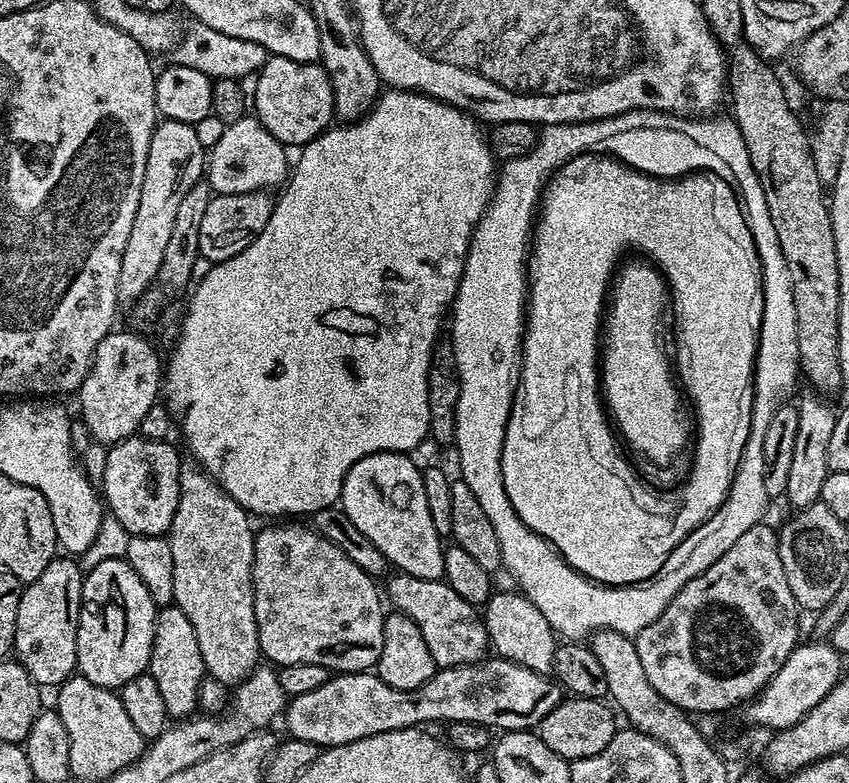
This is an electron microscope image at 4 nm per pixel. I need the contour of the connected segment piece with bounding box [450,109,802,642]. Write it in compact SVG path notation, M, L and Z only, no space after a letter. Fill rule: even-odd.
M640 109L638 111L624 112L622 115L612 116L609 119L591 120L588 123L572 123L572 124L549 124L539 129L536 145L532 147L525 156L518 156L513 160L503 161L502 167L498 172L496 181L496 190L492 194L492 203L482 214L482 218L478 222L478 226L472 235L472 241L468 247L468 257L464 263L464 273L460 279L460 285L456 291L456 298L452 302L450 309L450 324L452 320L452 337L450 343L452 345L452 353L454 354L454 367L456 373L460 376L460 389L458 390L458 398L455 406L456 410L456 432L454 449L456 448L456 456L460 459L459 479L466 482L466 486L470 486L470 491L473 492L474 498L478 498L478 503L482 505L482 511L486 514L486 518L490 518L490 522L494 525L494 534L498 534L498 546L502 550L502 558L500 563L503 571L508 571L510 575L516 579L515 587L524 593L526 598L530 598L530 602L534 602L534 606L538 606L538 610L542 610L542 614L546 617L546 622L550 622L550 626L561 637L567 638L572 642L580 642L585 638L591 637L593 632L601 632L603 628L614 630L623 636L635 638L639 632L646 630L646 626L650 626L650 622L657 620L662 614L662 610L666 610L666 606L672 601L674 596L678 594L678 590L682 590L682 586L686 586L686 582L690 582L698 574L702 574L706 570L710 570L710 566L714 566L714 562L718 562L718 558L722 558L722 554L726 554L726 550L730 550L730 546L734 546L734 542L738 542L738 538L742 538L742 534L746 534L746 530L750 530L750 526L761 523L765 519L764 516L768 512L768 504L770 498L766 494L766 462L762 458L762 442L766 438L766 430L770 427L770 418L774 418L774 410L778 410L782 405L789 403L793 399L792 395L796 392L796 379L801 379L802 373L800 370L800 354L802 345L798 342L798 322L794 318L794 286L790 286L790 266L786 262L786 254L782 254L782 246L778 241L778 230L774 230L774 222L771 222L770 210L766 205L766 194L762 191L762 184L758 181L758 176L754 172L754 166L750 163L750 156L747 153L745 139L742 138L741 130L737 126L735 119L726 116L726 118L718 118L719 116L704 116L701 118L675 116L672 113L654 112ZM585 154L607 154L617 160L627 164L629 168L644 172L649 176L654 176L656 179L681 179L687 175L695 174L699 171L709 172L714 176L722 178L730 185L737 194L737 199L741 203L741 209L744 214L744 219L748 221L748 229L752 235L752 241L756 247L756 253L760 259L760 273L762 274L762 282L764 283L764 313L762 314L762 322L760 323L760 343L756 353L756 370L752 382L752 421L750 422L750 434L746 446L740 455L740 461L736 467L734 474L734 482L730 486L728 496L724 500L722 506L718 506L718 510L704 524L698 525L690 535L679 544L672 553L666 558L666 562L662 566L662 570L658 575L650 580L645 580L642 584L629 584L627 586L609 586L599 584L594 580L590 580L581 572L576 572L564 560L560 552L553 548L549 541L543 540L537 532L530 530L530 526L526 526L526 522L522 522L522 518L518 518L518 510L514 510L514 506L510 503L510 494L506 494L506 482L502 478L502 446L506 438L506 426L508 419L512 413L512 397L517 395L518 380L514 375L520 371L520 353L524 347L524 329L526 327L526 261L530 256L530 237L534 232L534 217L538 212L540 197L544 194L546 181L550 180L556 169L560 168L568 160L572 160L575 156L583 156Z

